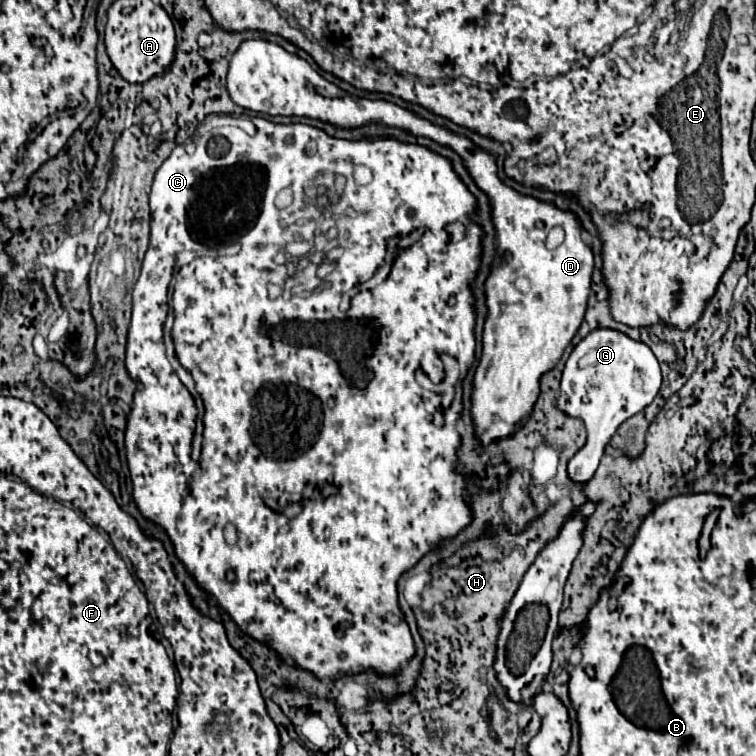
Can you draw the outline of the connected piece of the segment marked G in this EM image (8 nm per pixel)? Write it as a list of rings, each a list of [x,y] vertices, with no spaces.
[[[595,329],[573,349],[563,369],[557,399],[557,405],[563,413],[581,419],[587,427],[587,443],[571,457],[567,467],[573,483],[585,487],[593,479],[593,473],[603,457],[603,449],[613,433],[623,421],[643,411],[655,399],[659,387],[661,369],[653,351],[645,343],[637,343],[619,331]]]

